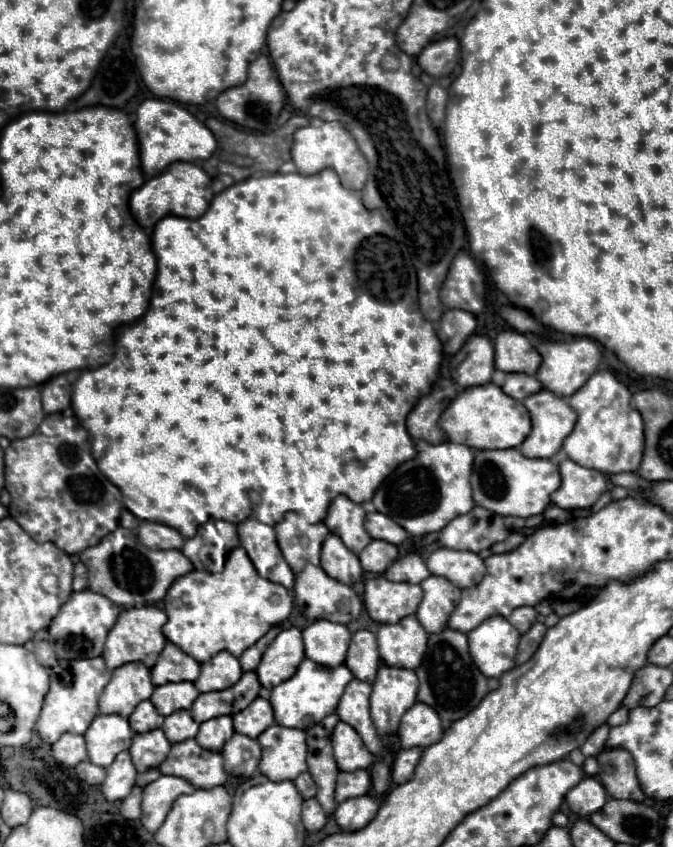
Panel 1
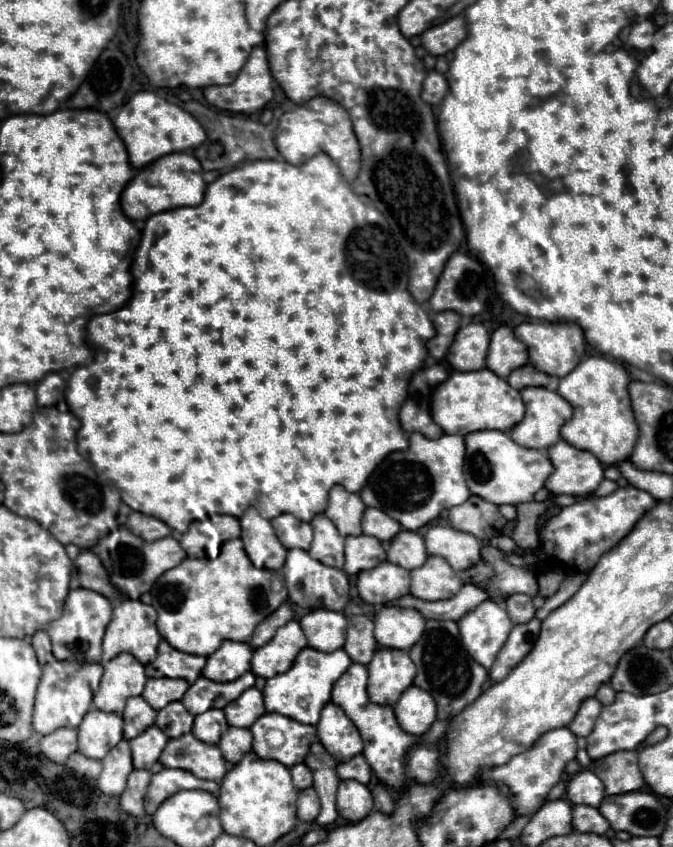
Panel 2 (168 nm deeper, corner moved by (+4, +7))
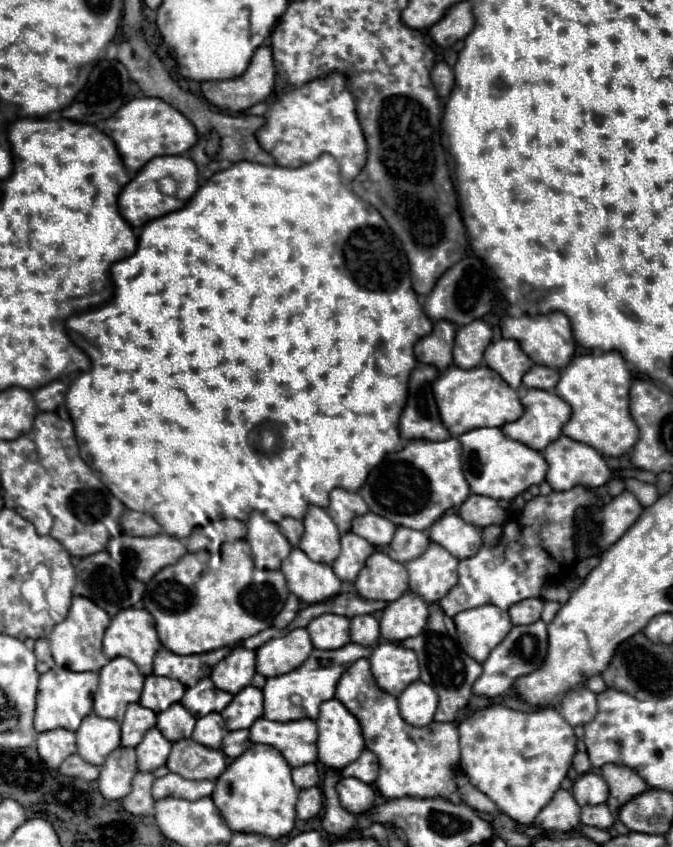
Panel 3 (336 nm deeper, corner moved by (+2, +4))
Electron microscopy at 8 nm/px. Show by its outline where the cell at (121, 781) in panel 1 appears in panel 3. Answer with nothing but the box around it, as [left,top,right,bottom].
[100,748,136,800]

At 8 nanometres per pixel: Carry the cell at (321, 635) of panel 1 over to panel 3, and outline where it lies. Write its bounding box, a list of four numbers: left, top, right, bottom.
[306,614,350,650]

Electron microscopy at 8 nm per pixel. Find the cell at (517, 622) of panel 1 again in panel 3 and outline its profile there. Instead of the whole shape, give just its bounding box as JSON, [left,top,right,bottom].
[510,598,544,624]

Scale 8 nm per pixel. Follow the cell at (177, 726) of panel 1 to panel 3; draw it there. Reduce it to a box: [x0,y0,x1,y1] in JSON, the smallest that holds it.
[156,702,196,742]

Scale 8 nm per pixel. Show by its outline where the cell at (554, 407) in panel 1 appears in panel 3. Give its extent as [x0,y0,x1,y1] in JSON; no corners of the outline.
[500,388,570,450]

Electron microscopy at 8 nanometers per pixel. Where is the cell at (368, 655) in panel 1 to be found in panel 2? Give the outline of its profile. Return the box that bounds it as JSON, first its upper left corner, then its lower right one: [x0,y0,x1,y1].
[344,615,378,665]

